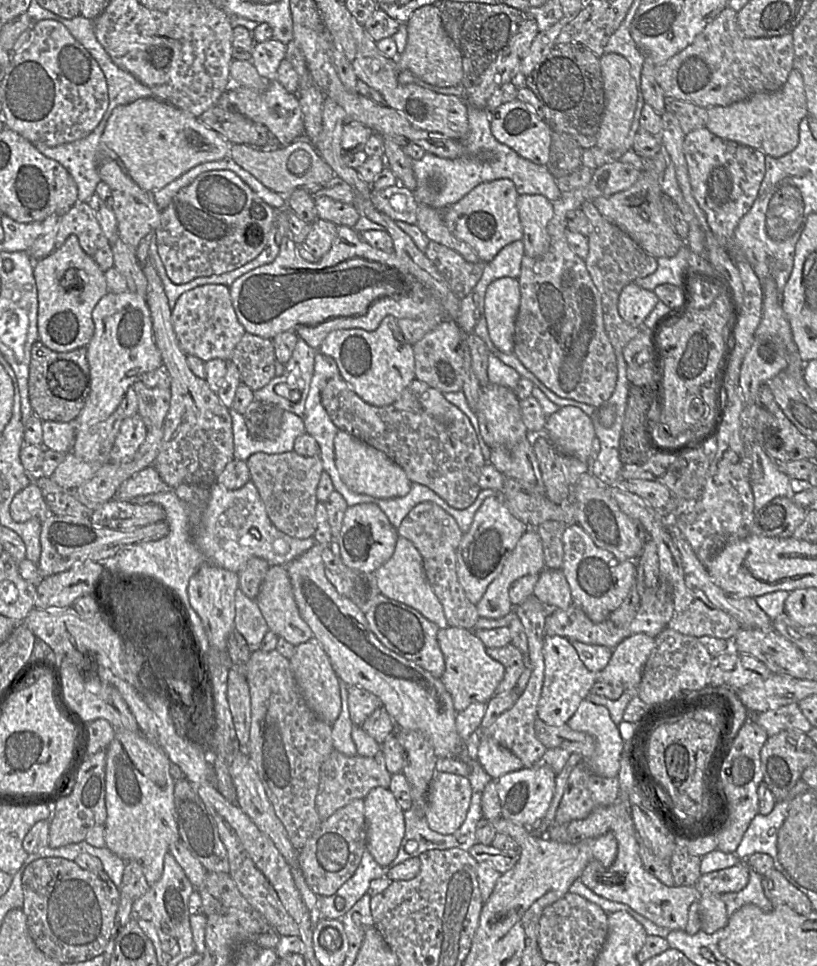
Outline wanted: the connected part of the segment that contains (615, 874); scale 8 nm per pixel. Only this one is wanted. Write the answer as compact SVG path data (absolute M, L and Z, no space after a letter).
M628 795L628 806L625 805L624 803L616 801L616 802L614 802L614 803L608 805L608 806L596 807L584 819L573 820L571 822L568 822L568 823L562 824L562 825L553 824L547 830L547 834L545 836L548 837L551 840L554 840L554 841L564 842L564 843L572 843L572 842L579 842L579 841L581 841L583 839L595 838L595 837L601 836L601 835L606 834L606 833L612 833L615 836L616 840L617 840L616 858L613 861L613 863L611 865L609 865L609 866L603 866L602 863L597 861L597 860L592 860L591 862L589 862L587 864L587 866L584 868L583 872L581 873L581 875L579 877L579 879L582 881L582 883L585 886L587 886L591 891L593 891L595 894L597 894L597 895L599 895L599 896L601 896L601 897L603 897L605 899L615 901L615 902L620 902L620 903L628 905L634 911L636 911L637 913L639 913L643 917L647 918L648 920L650 920L651 922L653 922L654 924L656 924L659 927L666 928L666 929L668 929L670 931L672 931L672 930L684 930L684 928L685 928L685 926L687 924L689 907L694 901L697 901L699 899L700 894L697 891L697 889L694 887L694 885L693 886L666 886L663 883L661 883L657 878L655 878L652 874L650 874L649 872L647 872L644 869L644 867L642 865L641 858L639 856L639 839L638 839L638 836L636 834L634 824L633 824L633 820L632 820L632 817L631 817L630 812L629 812L629 795Z

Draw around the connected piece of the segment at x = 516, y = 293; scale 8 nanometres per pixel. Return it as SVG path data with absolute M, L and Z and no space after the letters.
M512 278L492 282L485 294L484 314L489 337L495 348L503 353L513 353L520 300L519 282Z

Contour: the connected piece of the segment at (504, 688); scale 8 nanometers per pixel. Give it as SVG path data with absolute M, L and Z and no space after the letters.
M511 643L499 648L488 648L487 653L505 668L504 677L497 686L494 695L508 693L514 689L524 671L524 657L522 653Z

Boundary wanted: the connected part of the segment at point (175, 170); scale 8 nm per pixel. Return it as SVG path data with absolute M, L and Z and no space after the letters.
M155 97L141 98L114 108L101 135L104 146L124 163L126 173L146 191L157 191L197 165L229 156L231 145L224 137L206 127L199 118Z

